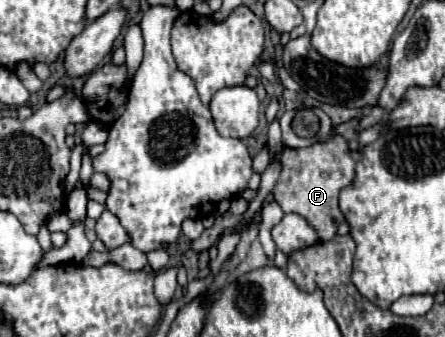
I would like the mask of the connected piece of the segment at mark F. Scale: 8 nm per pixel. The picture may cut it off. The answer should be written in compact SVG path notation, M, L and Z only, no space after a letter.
M333 137L307 149L287 149L283 151L281 161L283 171L273 189L275 201L283 213L297 213L305 217L317 229L321 241L331 239L337 233L339 223L345 221L339 209L339 193L355 181L355 161L347 151L347 141L343 137Z

